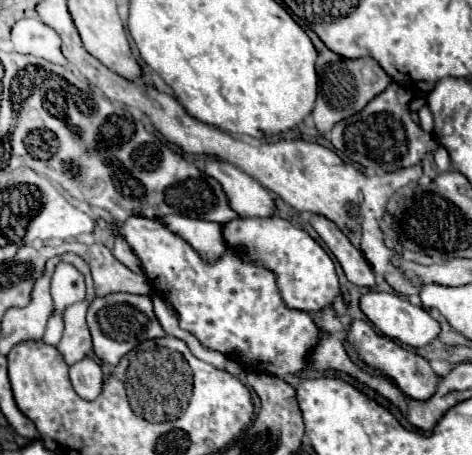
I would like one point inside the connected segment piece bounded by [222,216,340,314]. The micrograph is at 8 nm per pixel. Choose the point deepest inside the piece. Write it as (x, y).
(305, 275)

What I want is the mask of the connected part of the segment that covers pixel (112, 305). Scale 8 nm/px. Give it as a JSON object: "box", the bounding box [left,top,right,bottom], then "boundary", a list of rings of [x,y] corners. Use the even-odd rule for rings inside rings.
{"box":[86,292,166,366],"boundary":[[[118,292],[118,294],[108,294],[104,298],[94,298],[94,302],[88,308],[86,320],[88,320],[92,340],[94,340],[96,358],[112,366],[116,366],[120,358],[128,354],[140,342],[166,336],[152,312],[152,300],[148,296],[134,296],[134,294]]]}

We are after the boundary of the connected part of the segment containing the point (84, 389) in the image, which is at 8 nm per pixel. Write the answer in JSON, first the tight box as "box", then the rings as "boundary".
{"box":[70,358,104,402],"boundary":[[[84,358],[84,360],[76,362],[70,368],[70,382],[80,398],[84,398],[88,402],[96,400],[102,392],[102,384],[104,384],[104,374],[102,374],[100,364],[92,358]]]}

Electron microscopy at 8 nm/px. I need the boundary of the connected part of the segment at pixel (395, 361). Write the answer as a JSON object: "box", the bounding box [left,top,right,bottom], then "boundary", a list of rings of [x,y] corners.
{"box":[348,320,438,400],"boundary":[[[354,320],[352,322],[352,326],[348,330],[348,342],[358,350],[360,358],[364,362],[372,364],[374,368],[384,370],[384,374],[388,378],[392,378],[404,390],[406,396],[410,396],[414,400],[424,400],[424,398],[430,398],[430,394],[434,394],[436,384],[438,384],[438,376],[430,368],[430,364],[424,358],[416,356],[414,352],[408,352],[406,348],[398,346],[394,340],[376,334],[376,330],[366,320]]]}

